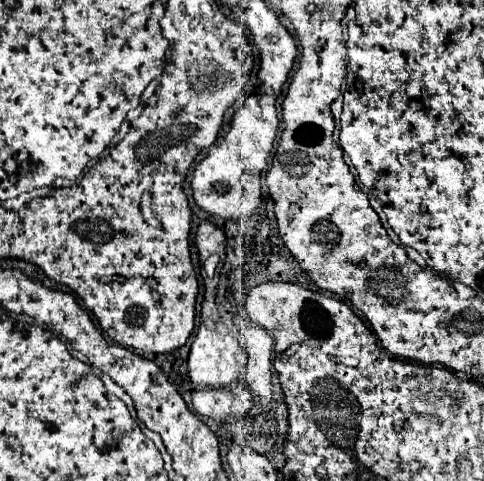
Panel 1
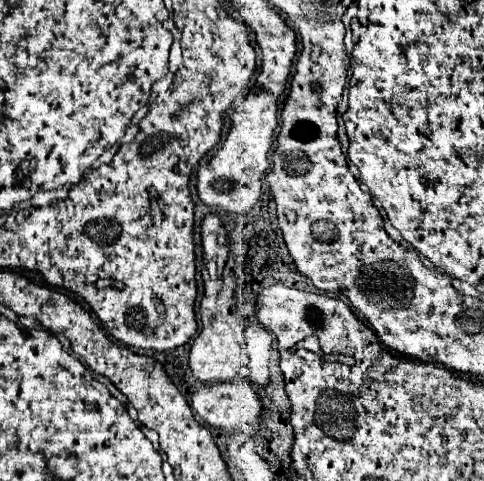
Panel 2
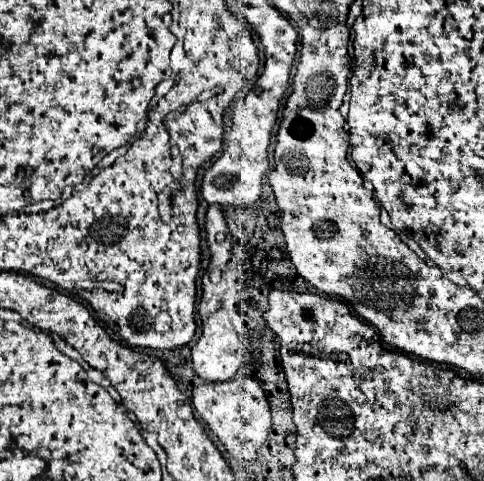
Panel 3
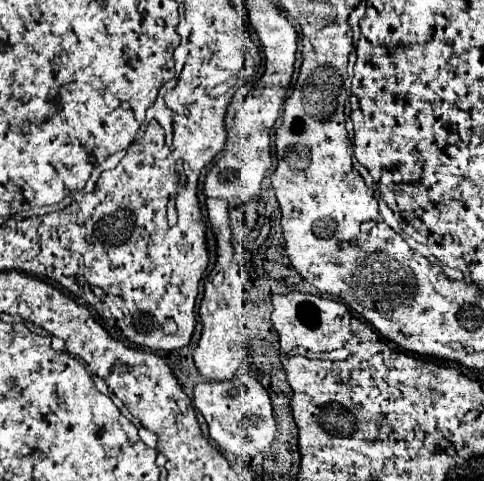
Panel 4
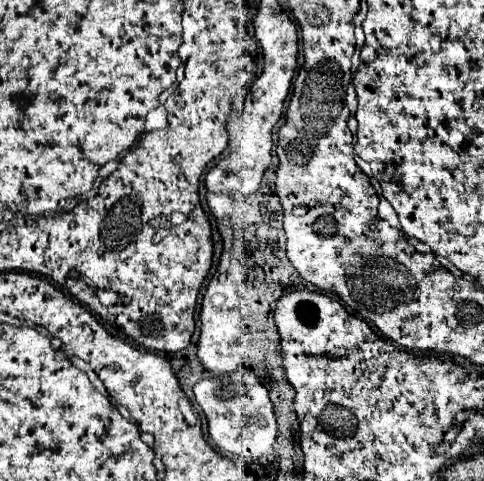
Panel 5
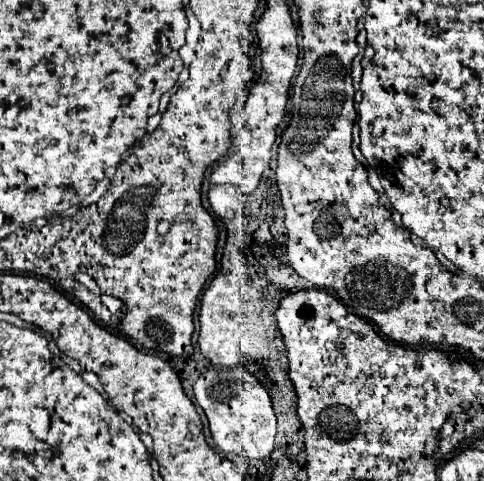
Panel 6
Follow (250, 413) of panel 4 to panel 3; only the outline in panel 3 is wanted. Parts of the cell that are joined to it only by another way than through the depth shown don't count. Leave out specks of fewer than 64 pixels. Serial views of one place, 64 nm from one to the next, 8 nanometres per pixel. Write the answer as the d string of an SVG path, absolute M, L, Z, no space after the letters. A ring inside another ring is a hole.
M240 370L228 382L196 386L192 404L208 428L224 444L224 448L240 460L252 460L262 442L266 442L268 434L272 432L272 416L266 392L260 388L260 382L250 370Z

